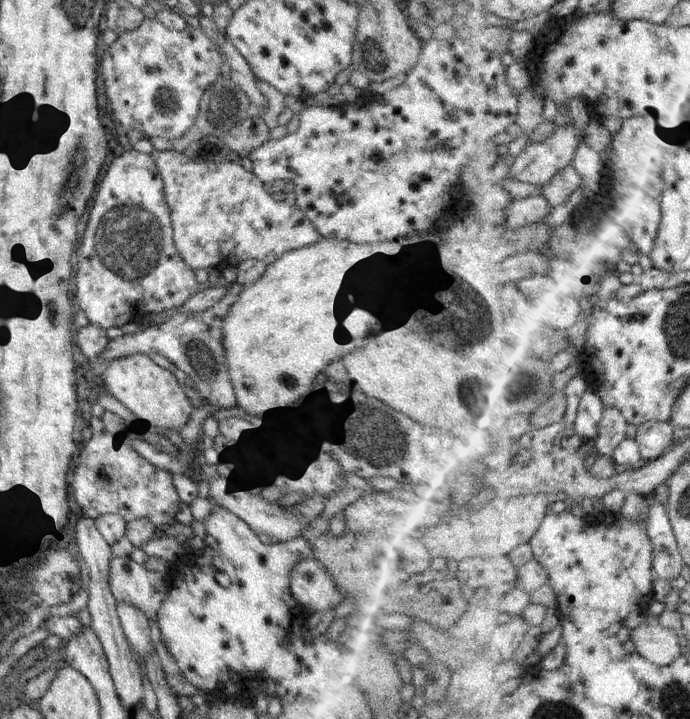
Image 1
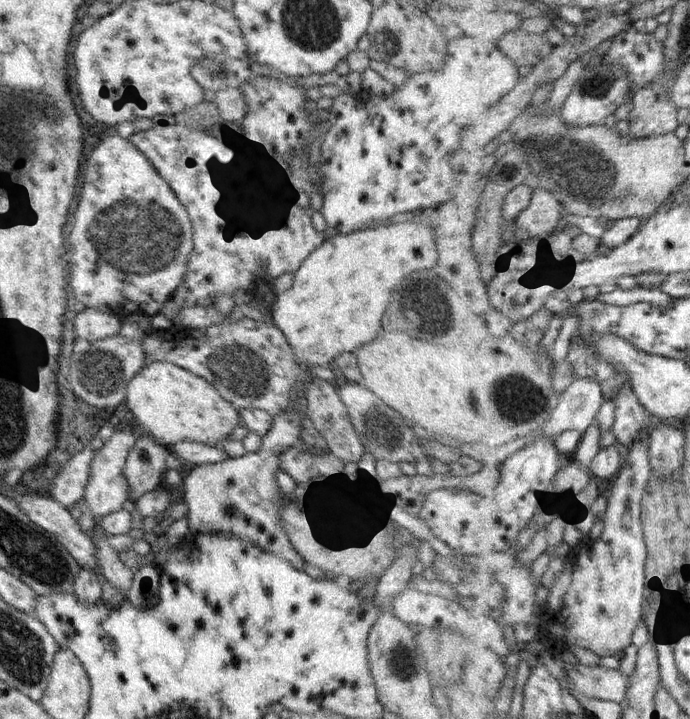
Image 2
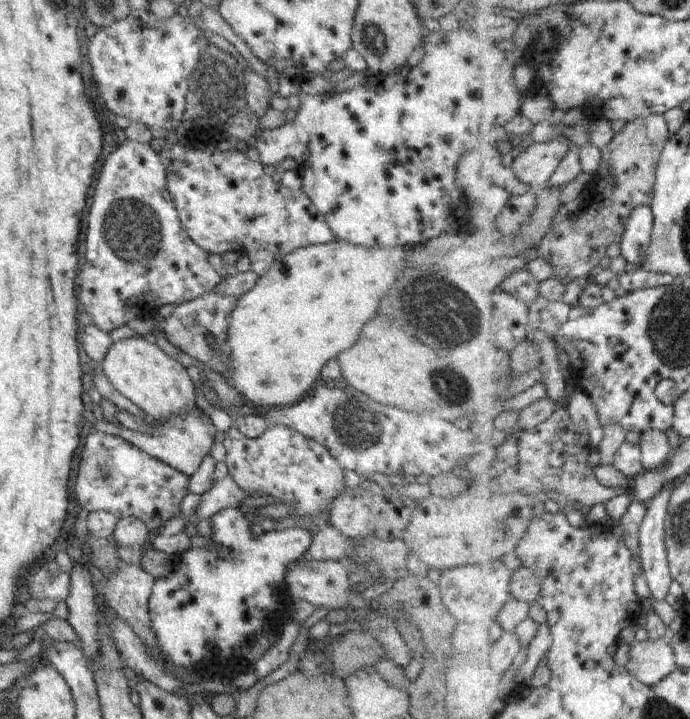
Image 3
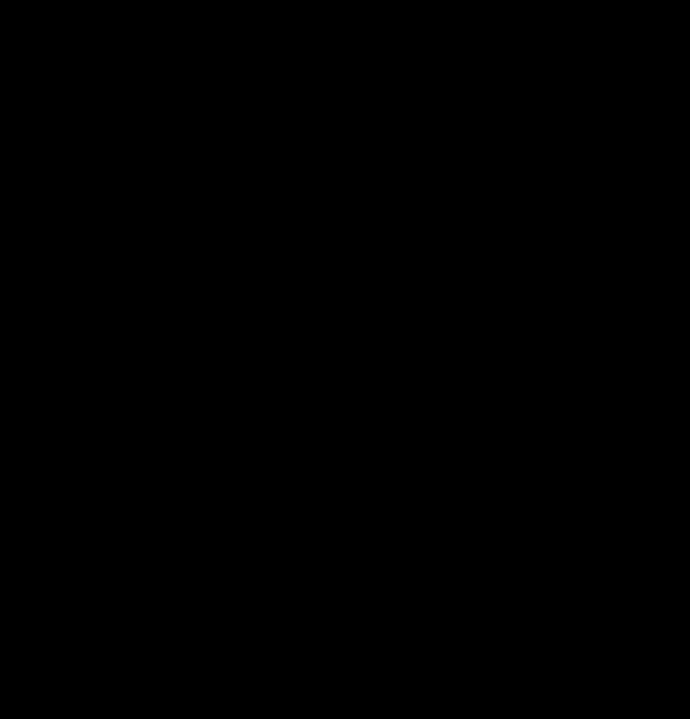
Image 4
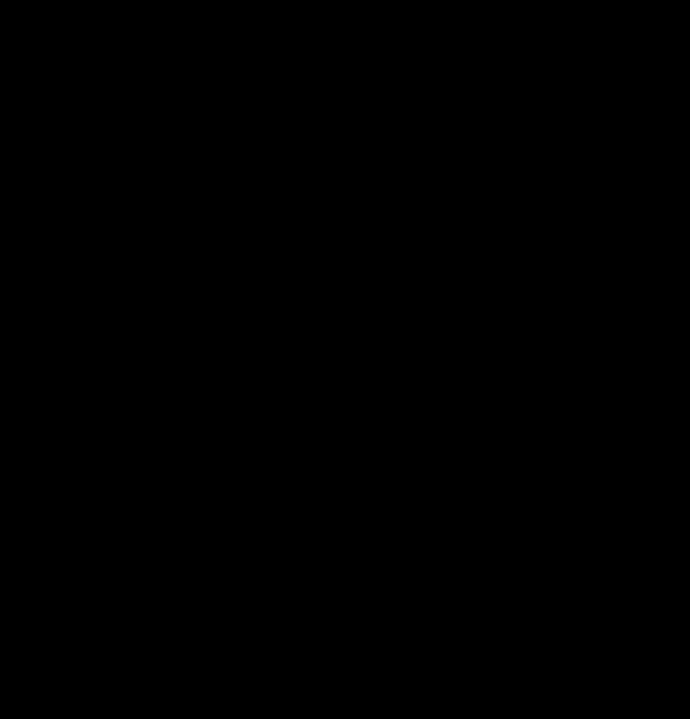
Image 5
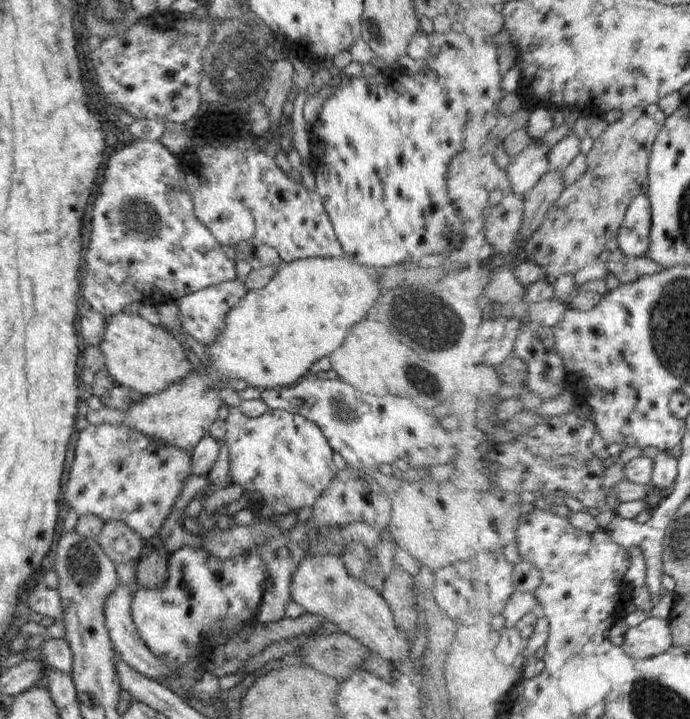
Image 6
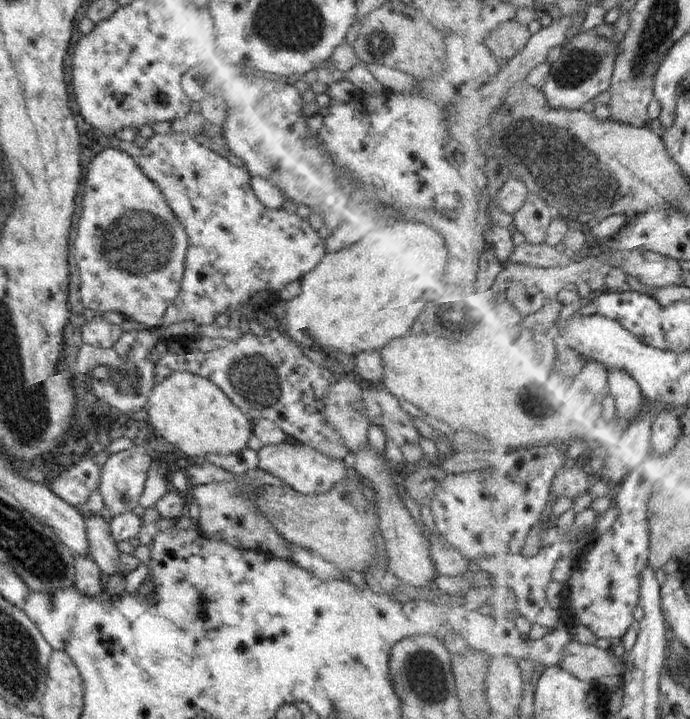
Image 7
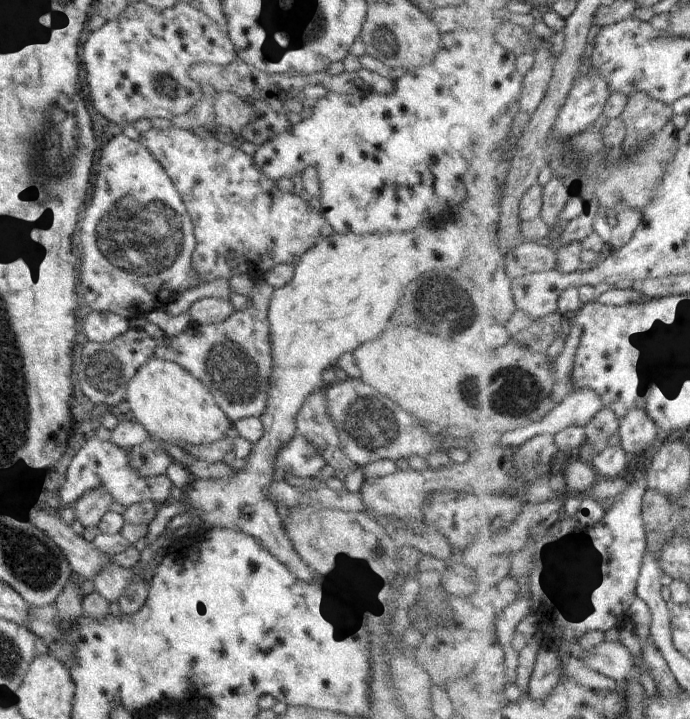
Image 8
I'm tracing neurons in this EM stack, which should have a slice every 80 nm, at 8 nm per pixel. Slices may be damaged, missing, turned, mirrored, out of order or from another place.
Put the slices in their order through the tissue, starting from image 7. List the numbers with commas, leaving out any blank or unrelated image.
7, 2, 8, 1, 3, 6

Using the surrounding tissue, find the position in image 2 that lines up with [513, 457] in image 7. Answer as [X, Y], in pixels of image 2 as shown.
[503, 461]

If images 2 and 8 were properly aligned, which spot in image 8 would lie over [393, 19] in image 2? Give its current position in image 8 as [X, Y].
[395, 19]

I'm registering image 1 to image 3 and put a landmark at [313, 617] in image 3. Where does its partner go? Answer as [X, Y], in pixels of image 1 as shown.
[318, 626]

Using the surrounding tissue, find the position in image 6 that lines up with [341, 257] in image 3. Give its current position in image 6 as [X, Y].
[344, 268]

